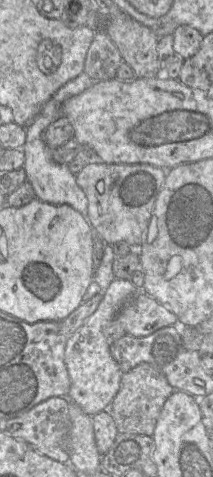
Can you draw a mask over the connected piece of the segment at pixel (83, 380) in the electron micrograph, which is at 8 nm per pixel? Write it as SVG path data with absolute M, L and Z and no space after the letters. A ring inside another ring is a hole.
M115 278L108 288L102 291L103 299L95 312L67 339L65 364L70 378L67 398L90 416L109 410L110 404L120 388L123 373L111 355L110 342L104 336L104 328L117 317L122 306L137 291L138 289L130 280Z

